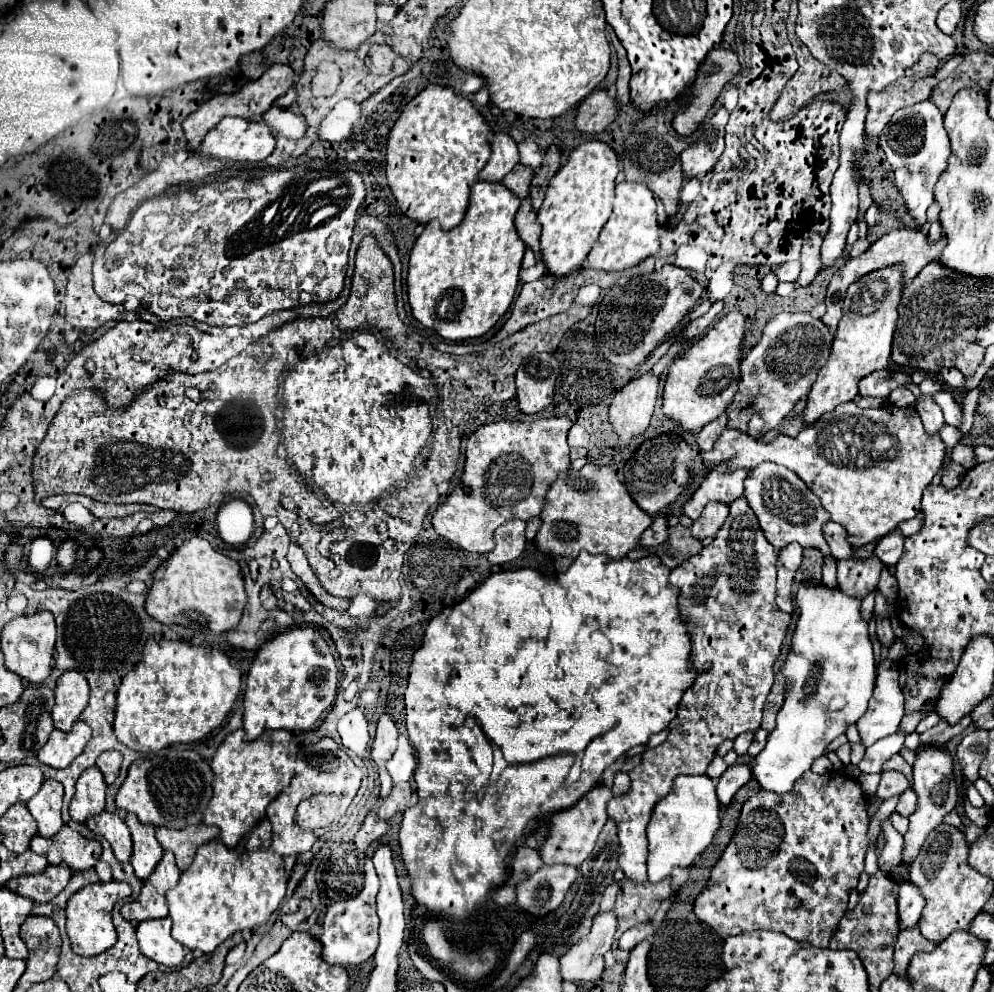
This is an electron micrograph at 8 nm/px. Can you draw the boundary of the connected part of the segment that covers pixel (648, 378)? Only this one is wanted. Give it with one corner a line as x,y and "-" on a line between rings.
652,370
642,374
640,378
630,380
610,404
610,422
620,436
622,444
628,444
632,436
638,436
650,424
654,404
658,398
660,376

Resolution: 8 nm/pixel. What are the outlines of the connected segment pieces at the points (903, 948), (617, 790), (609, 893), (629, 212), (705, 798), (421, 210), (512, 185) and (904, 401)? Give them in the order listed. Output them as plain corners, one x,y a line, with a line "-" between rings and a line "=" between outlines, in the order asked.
914,926
914,928
908,928
908,930
902,930
898,934
898,942
896,942
896,948
894,948
894,972
898,976
904,976
906,970
908,970
908,964
910,964
910,958
916,954
916,952
932,952
938,944
924,938
920,934
920,928
=
618,772
616,778
614,778
614,786
612,786
614,796
622,796
628,790
630,790
630,776
626,772
=
613,882
605,889
602,895
599,912
606,912
608,910
612,910
616,901
618,889
619,885
617,882
=
622,182
614,186
612,216
604,224
594,248
588,254
588,262
594,270
626,270
660,250
658,242
658,220
656,220
656,198
648,186
638,182
=
678,776
668,796
656,804
648,824
648,880
660,882
672,876
674,868
692,866
720,828
720,810
716,784
710,776
=
430,84
400,114
386,150
386,176
398,206
416,222
438,220
444,230
464,220
470,188
490,158
490,126
472,102
450,86
=
518,164
512,172
508,172
508,176
502,180
504,184
508,184
510,190
514,190
518,194
518,198
528,198
530,196
530,182
532,182
532,176
534,176
534,170
524,166
524,164
=
900,388
900,390
892,392
892,394
888,396
888,400
890,400
892,404
900,406
900,408
908,408
908,406
914,406
914,404
916,404
916,396
914,396
908,388

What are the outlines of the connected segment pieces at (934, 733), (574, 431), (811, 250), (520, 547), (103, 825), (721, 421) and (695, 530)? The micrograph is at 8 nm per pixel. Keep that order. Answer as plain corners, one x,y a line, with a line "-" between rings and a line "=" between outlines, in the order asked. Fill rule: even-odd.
970,714
964,716
956,726
948,724
946,720
940,720
932,730
928,730
926,734
920,736
920,744
922,744
922,742
926,742
926,744
930,744
930,742
934,742
934,744
936,744
936,742
938,742
938,744
944,744
944,742
948,742
952,736
956,736
956,734
960,734
964,728
968,728
970,722
972,722
972,716
970,716
=
572,426
570,432
568,432
568,444
570,444
572,448
588,448
590,436
588,436
588,432
586,432
584,428
=
814,232
806,242
804,242
804,248
802,248
802,272
800,272
800,286
808,286
816,274
820,272
820,264
822,264
822,254
820,254
820,246
822,246
822,234
=
510,520
504,526
500,526
494,534
496,548
488,554
488,560
492,564
506,564
510,560
516,560
526,548
524,532
526,532
524,520
=
104,810
104,812
88,818
86,824
94,834
100,834
110,842
110,846
114,850
114,856
120,862
130,860
130,856
132,856
132,840
130,840
130,830
122,820
122,814
112,814
112,812
=
722,414
722,416
718,416
716,420
708,422
708,424
698,432
698,446
700,446
701,451
703,451
703,448
712,448
712,446
714,446
714,442
720,438
722,430
726,428
726,424
728,424
728,416
=
712,502
704,508
704,514
690,526
692,536
698,540
704,538
714,538
720,530
720,526
726,522
728,518
728,506
722,502

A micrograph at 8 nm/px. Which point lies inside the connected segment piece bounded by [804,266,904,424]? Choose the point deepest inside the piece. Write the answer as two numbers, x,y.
863,343

